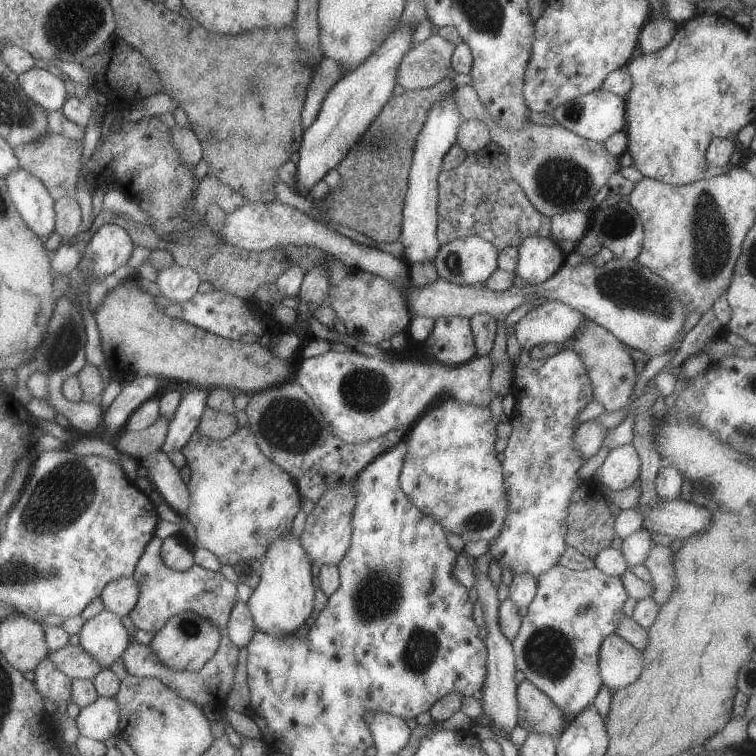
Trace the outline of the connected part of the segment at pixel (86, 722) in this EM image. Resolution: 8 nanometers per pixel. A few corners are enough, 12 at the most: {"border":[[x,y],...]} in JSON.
{"border":[[98,696],[74,720],[79,735],[107,744],[122,724],[115,697]]}

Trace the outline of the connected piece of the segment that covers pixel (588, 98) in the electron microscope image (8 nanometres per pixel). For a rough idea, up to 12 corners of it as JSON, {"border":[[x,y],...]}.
{"border":[[597,89],[550,114],[585,140],[625,128],[625,100]]}

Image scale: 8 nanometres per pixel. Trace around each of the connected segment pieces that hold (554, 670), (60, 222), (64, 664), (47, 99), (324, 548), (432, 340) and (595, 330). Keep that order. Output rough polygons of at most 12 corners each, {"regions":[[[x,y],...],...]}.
{"regions":[[[557,563],[510,643],[565,727],[601,688],[619,577]],[[76,197],[53,202],[54,231],[62,242],[80,236]],[[79,645],[47,656],[70,679],[90,679],[99,664]],[[43,68],[17,75],[17,82],[44,111],[67,100],[63,81]],[[355,479],[325,490],[300,543],[317,567],[349,548]],[[435,318],[427,340],[441,364],[475,356],[467,318]],[[589,319],[567,340],[593,400],[625,408],[637,374],[627,348]]]}

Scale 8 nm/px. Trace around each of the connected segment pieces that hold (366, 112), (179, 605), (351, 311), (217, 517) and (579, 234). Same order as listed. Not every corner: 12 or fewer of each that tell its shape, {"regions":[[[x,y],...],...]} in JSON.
{"regions":[[[399,24],[325,94],[302,131],[297,186],[345,158],[391,98],[413,45]],[[153,535],[132,577],[139,594],[127,614],[156,633],[171,616],[196,612],[224,635],[236,586],[195,564],[161,562]],[[368,272],[329,284],[347,333],[376,345],[412,319],[401,290]],[[245,425],[196,432],[193,549],[262,561],[303,498]],[[569,211],[550,217],[552,239],[578,243],[589,214]]]}

